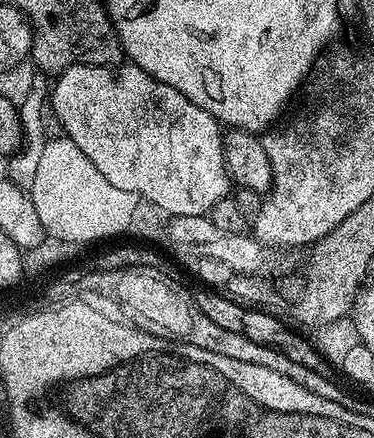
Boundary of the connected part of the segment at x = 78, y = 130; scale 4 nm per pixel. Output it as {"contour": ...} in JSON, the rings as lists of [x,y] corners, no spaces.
{"contour":[[[124,62],[115,71],[111,67],[103,68],[93,64],[70,66],[65,72],[59,73],[55,77],[51,90],[50,112],[52,116],[53,114],[56,115],[57,122],[64,127],[64,130],[62,130],[63,135],[71,139],[74,145],[78,146],[83,154],[86,154],[86,158],[90,158],[94,166],[98,168],[99,173],[111,185],[118,186],[121,190],[128,190],[131,194],[139,196],[141,200],[149,200],[149,202],[160,208],[169,217],[203,216],[211,213],[214,202],[218,202],[223,196],[229,195],[230,188],[228,189],[228,184],[230,185],[230,175],[223,154],[224,134],[222,133],[220,121],[214,119],[206,110],[202,110],[202,106],[190,102],[190,98],[186,98],[186,94],[174,90],[174,86],[166,86],[166,82],[158,82],[152,76],[146,75],[137,64]]]}

